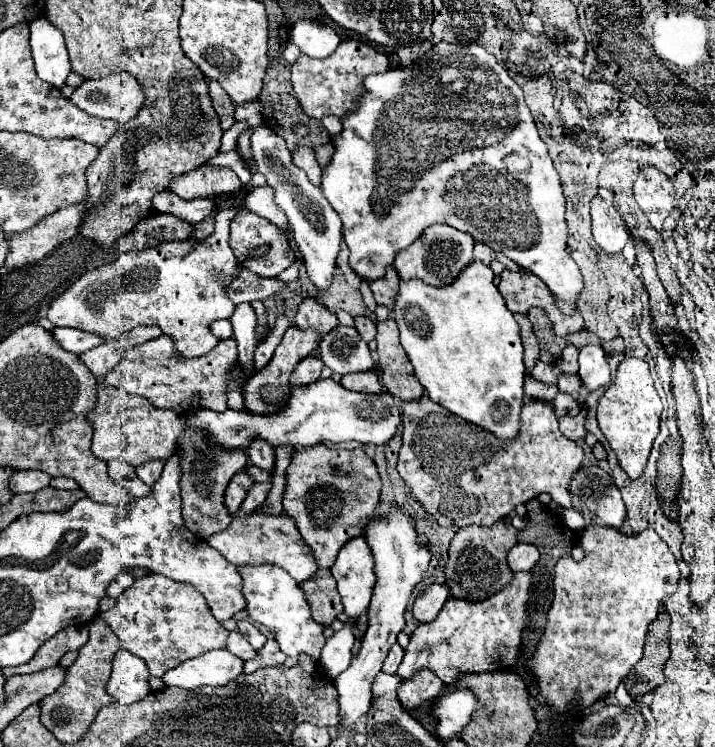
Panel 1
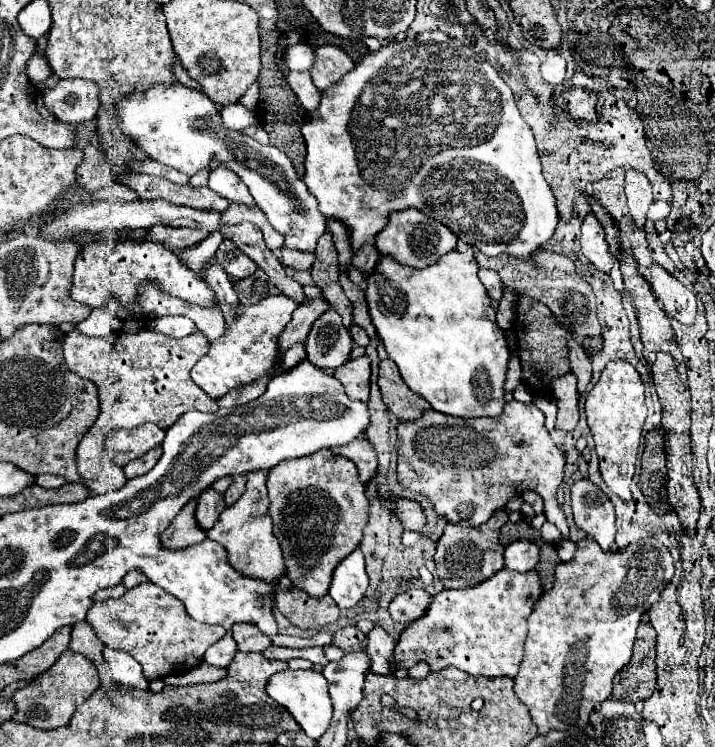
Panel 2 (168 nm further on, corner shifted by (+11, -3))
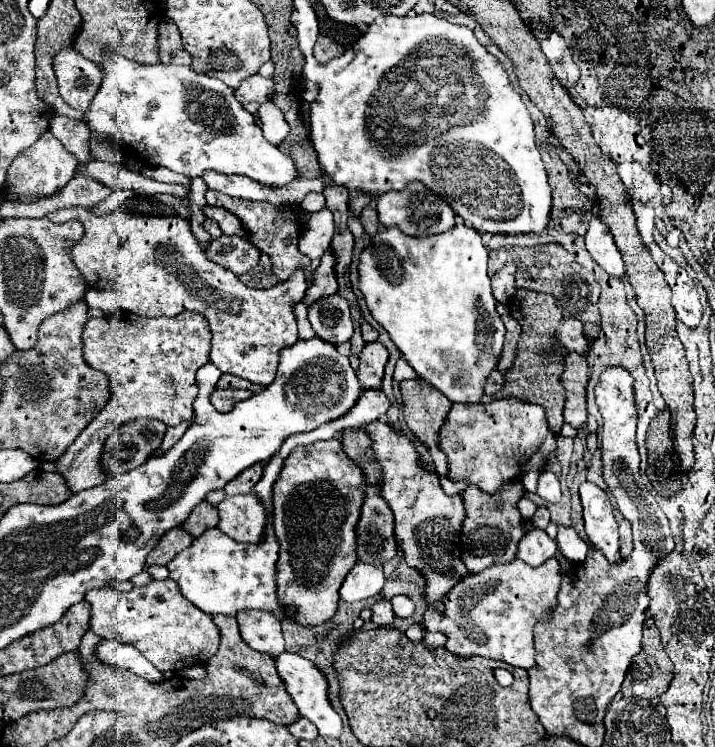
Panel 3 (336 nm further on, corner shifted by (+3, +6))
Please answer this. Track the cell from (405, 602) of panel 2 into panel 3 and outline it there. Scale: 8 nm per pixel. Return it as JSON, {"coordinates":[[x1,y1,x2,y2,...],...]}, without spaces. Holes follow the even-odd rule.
{"coordinates":[[394,596,390,602,392,602,394,614,396,614,398,618,408,618,408,616,412,616,412,612,414,612,414,602,412,602,408,596]]}

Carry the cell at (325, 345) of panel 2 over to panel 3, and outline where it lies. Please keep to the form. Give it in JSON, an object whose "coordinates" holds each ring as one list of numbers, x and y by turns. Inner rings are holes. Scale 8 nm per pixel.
{"coordinates":[[322,296,316,300,316,304,308,306,308,320,322,340,328,340,332,344,340,344,352,338,352,320,348,302,338,296]]}

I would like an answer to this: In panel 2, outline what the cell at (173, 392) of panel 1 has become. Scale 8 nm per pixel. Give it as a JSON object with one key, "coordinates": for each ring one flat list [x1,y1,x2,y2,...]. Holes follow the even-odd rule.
{"coordinates":[[140,329,140,333,112,333,108,337,84,337,78,331,70,331,64,339,64,359,68,369,72,369,74,373,78,373,84,379,90,379,94,385,98,385,98,393,100,393,100,415,96,419,96,423,92,425,92,429,84,435,84,439,78,445,78,473,82,475,82,479,86,481,86,487,94,493,110,493,114,489,120,489,126,483,124,471,108,457,108,453,104,451,104,439,120,427,132,429,136,425,142,423,156,423,162,429,168,429,170,425,174,425,174,421,184,415,190,409,198,409,202,413,216,413,218,405,216,401,212,401,190,377,192,367,204,357,204,353,208,353,208,339,196,331,184,339,172,339,168,335,162,333,154,333,150,329]]}

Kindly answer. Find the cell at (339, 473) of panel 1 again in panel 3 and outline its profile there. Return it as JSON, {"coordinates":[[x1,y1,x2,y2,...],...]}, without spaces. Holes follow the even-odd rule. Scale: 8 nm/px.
{"coordinates":[[336,438,314,442,314,444,308,444,308,446,296,446,292,450,292,454,284,462,280,478,274,484,274,496,276,496,274,498,274,530,276,530,276,538,280,542,280,558,276,562,276,588,278,588,276,596,280,596,280,606,284,610,288,610,288,608,296,610,294,616,292,616,292,620,296,624,300,624,300,626,318,626,318,624,324,624,324,622,328,622,334,616,334,612,338,608,338,590,340,590,346,574,356,564,356,532,354,532,354,526,356,526,356,522,360,518,360,506,362,506,362,500,364,500,364,492,366,492,364,472,356,464,352,464,352,460,344,454,340,440,336,440]]}

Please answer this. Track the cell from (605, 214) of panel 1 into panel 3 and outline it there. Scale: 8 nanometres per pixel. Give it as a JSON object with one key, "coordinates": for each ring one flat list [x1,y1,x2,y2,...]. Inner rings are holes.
{"coordinates":[[592,218,588,224,586,250,590,252,594,262,598,262,600,268,606,270,610,276,618,276,618,278,624,276,622,256,612,240,608,228,604,226,604,222,600,218]]}

